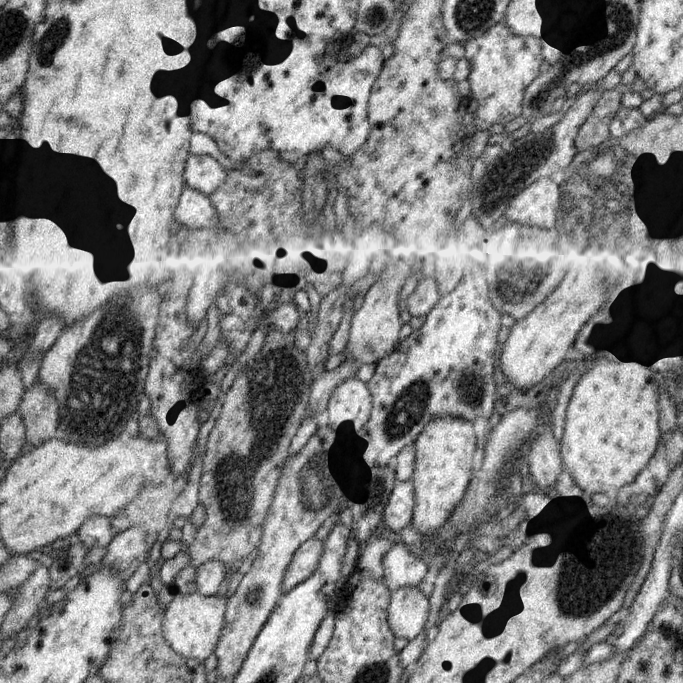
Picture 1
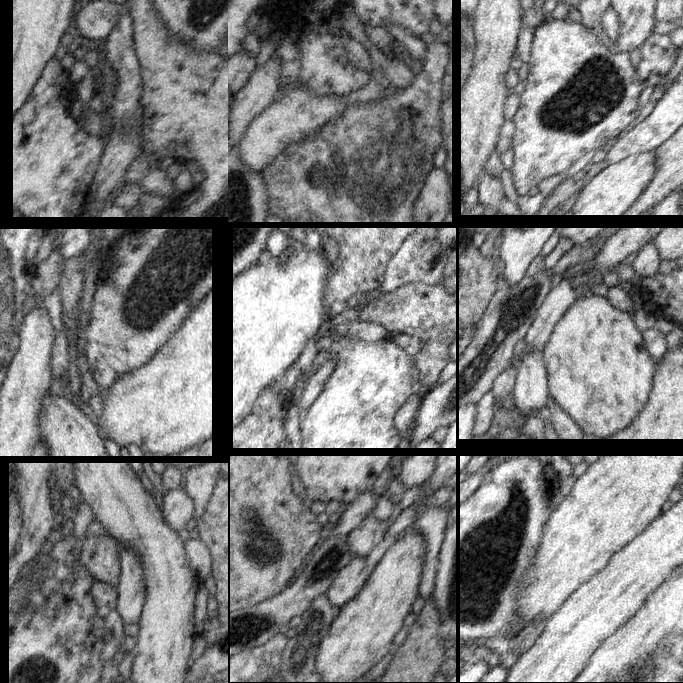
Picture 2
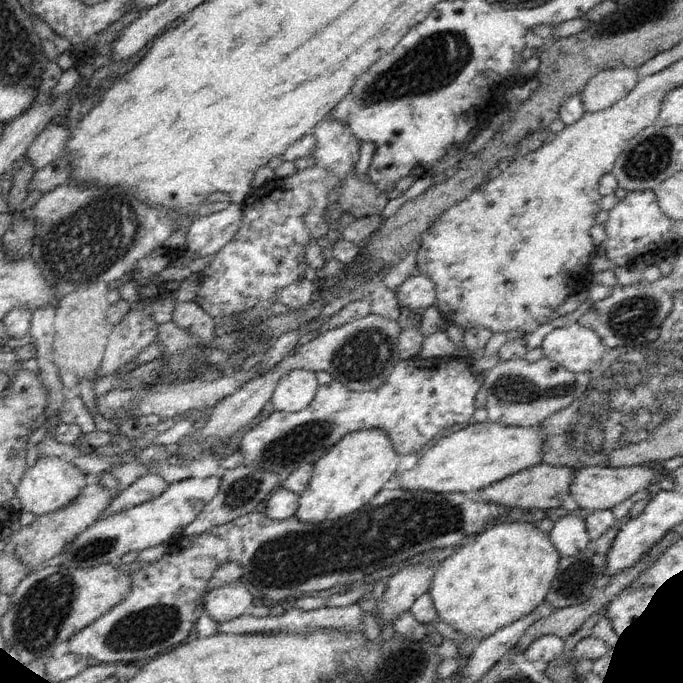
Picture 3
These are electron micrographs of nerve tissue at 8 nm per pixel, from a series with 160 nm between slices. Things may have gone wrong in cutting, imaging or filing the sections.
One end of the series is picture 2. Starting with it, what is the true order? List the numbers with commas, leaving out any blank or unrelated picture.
2, 1, 3

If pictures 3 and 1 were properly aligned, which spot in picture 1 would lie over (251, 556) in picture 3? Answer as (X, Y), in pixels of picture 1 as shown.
(408, 568)

